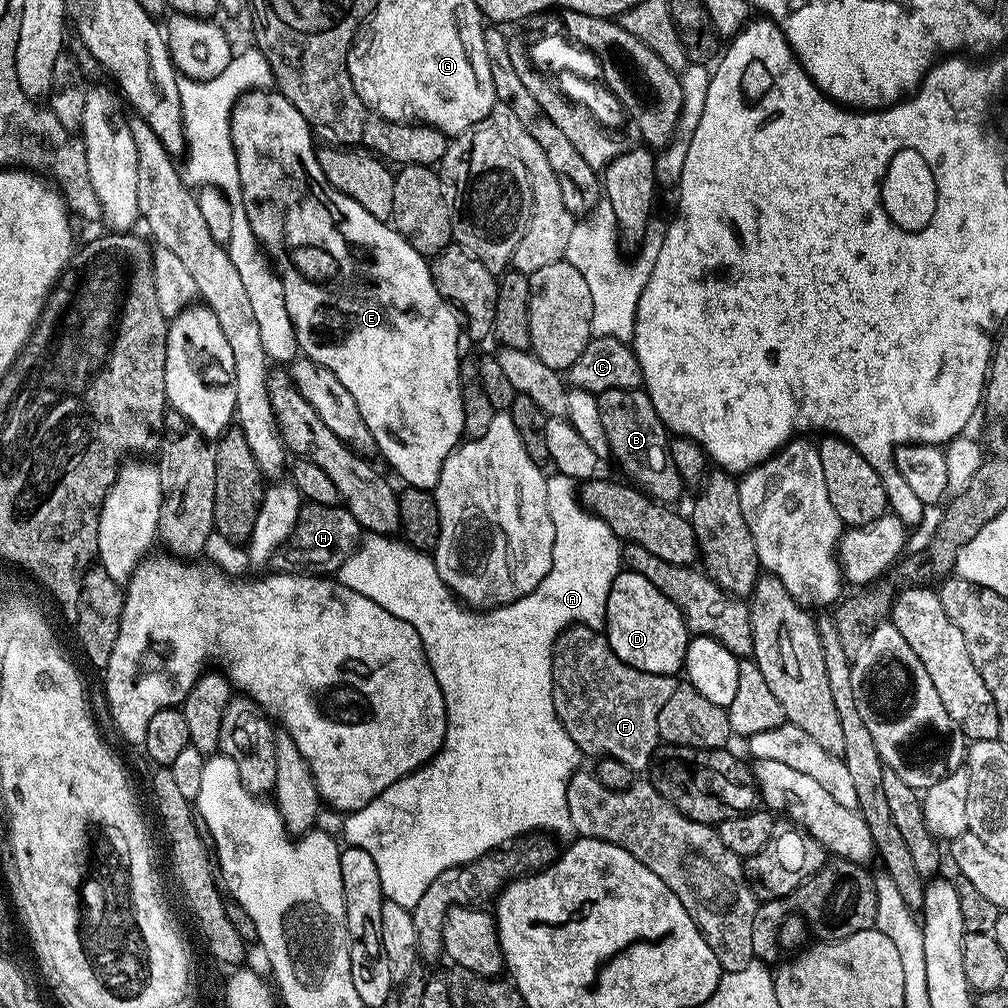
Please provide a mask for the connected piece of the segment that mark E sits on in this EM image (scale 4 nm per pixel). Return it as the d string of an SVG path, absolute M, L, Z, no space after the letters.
M279 90L246 91L232 108L230 134L234 139L233 148L237 154L242 207L253 228L253 234L259 240L259 247L270 257L284 287L286 310L289 311L290 322L296 331L299 351L307 359L326 366L326 370L330 370L330 374L334 374L334 378L338 378L338 382L342 382L342 386L350 390L354 402L358 402L358 411L362 414L366 426L370 426L370 434L374 434L377 453L381 457L384 455L385 462L405 480L403 483L410 488L435 489L446 458L461 443L464 436L462 388L458 374L462 347L459 340L462 340L462 331L456 316L457 310L444 300L438 292L438 286L434 284L429 261L422 254L418 254L418 250L414 250L410 242L403 240L391 223L374 218L374 214L370 214L370 210L362 210L362 206L358 206L354 198L330 186L316 157L317 145L312 144L312 129L309 128L306 118L302 118L302 114L294 110L294 106Z

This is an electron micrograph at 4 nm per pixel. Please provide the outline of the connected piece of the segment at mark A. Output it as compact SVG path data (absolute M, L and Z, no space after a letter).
M559 474L547 477L546 502L550 510L550 522L554 522L554 558L550 566L550 574L546 574L546 578L542 578L540 585L530 594L518 598L513 604L504 605L503 608L477 610L462 606L461 601L457 600L455 594L446 586L446 582L442 582L436 569L435 559L429 553L421 552L419 548L411 547L399 539L396 541L396 538L392 536L365 535L360 541L359 548L352 551L350 558L346 558L346 562L342 562L338 573L339 583L345 584L350 590L354 590L374 602L378 602L378 606L382 606L382 610L390 610L390 614L394 614L394 618L402 618L406 622L410 622L410 626L414 626L414 630L418 630L418 638L422 638L422 646L426 658L430 662L430 670L434 670L434 678L438 678L438 686L442 690L440 700L446 706L446 712L442 715L442 724L446 728L444 747L437 752L433 760L429 760L421 768L415 768L411 774L403 776L398 782L386 786L386 790L382 790L382 794L378 794L378 798L374 798L368 804L363 804L357 812L349 812L343 817L345 840L343 843L353 848L366 850L366 854L370 854L370 858L374 858L374 866L378 866L378 878L384 891L384 898L398 906L412 909L418 902L418 898L422 898L426 886L430 886L430 882L434 878L438 878L438 874L442 874L442 870L450 870L459 864L468 864L482 854L503 849L509 842L515 841L527 833L547 830L557 837L559 837L558 835L568 837L573 835L570 810L566 806L566 790L572 773L581 767L582 753L576 747L574 738L570 738L570 734L566 734L566 730L554 710L552 647L560 637L560 633L572 624L584 624L587 628L597 630L603 629L606 598L610 594L610 586L614 582L614 578L622 571L622 541L610 530L610 526L606 526L606 522L602 522L600 516L584 509L577 492L577 481L570 477Z

